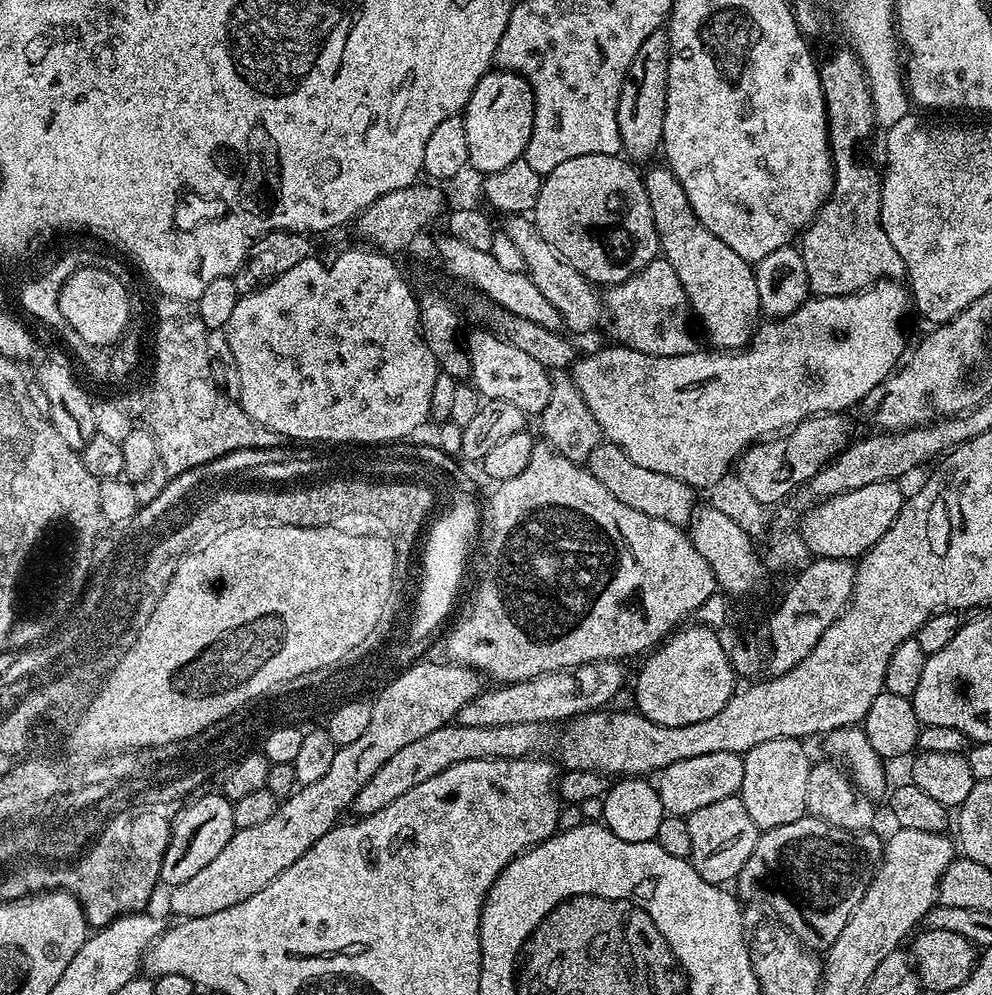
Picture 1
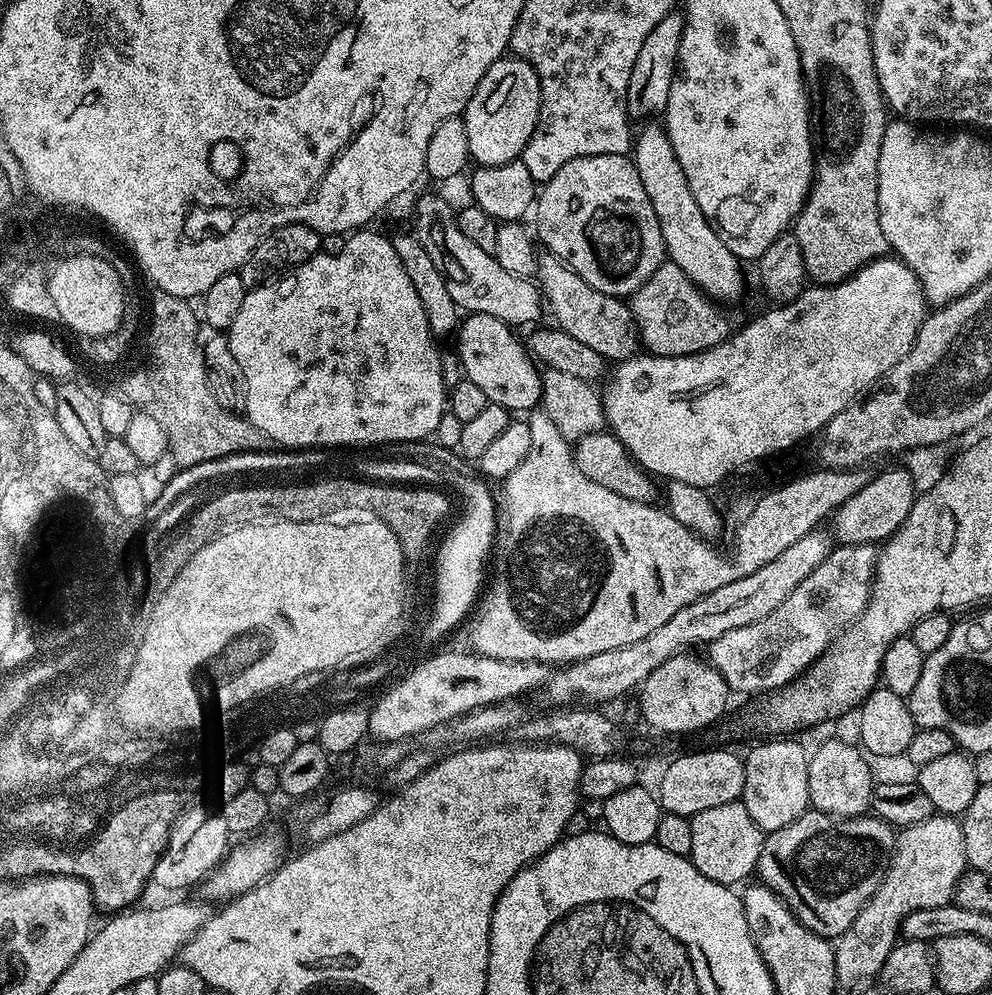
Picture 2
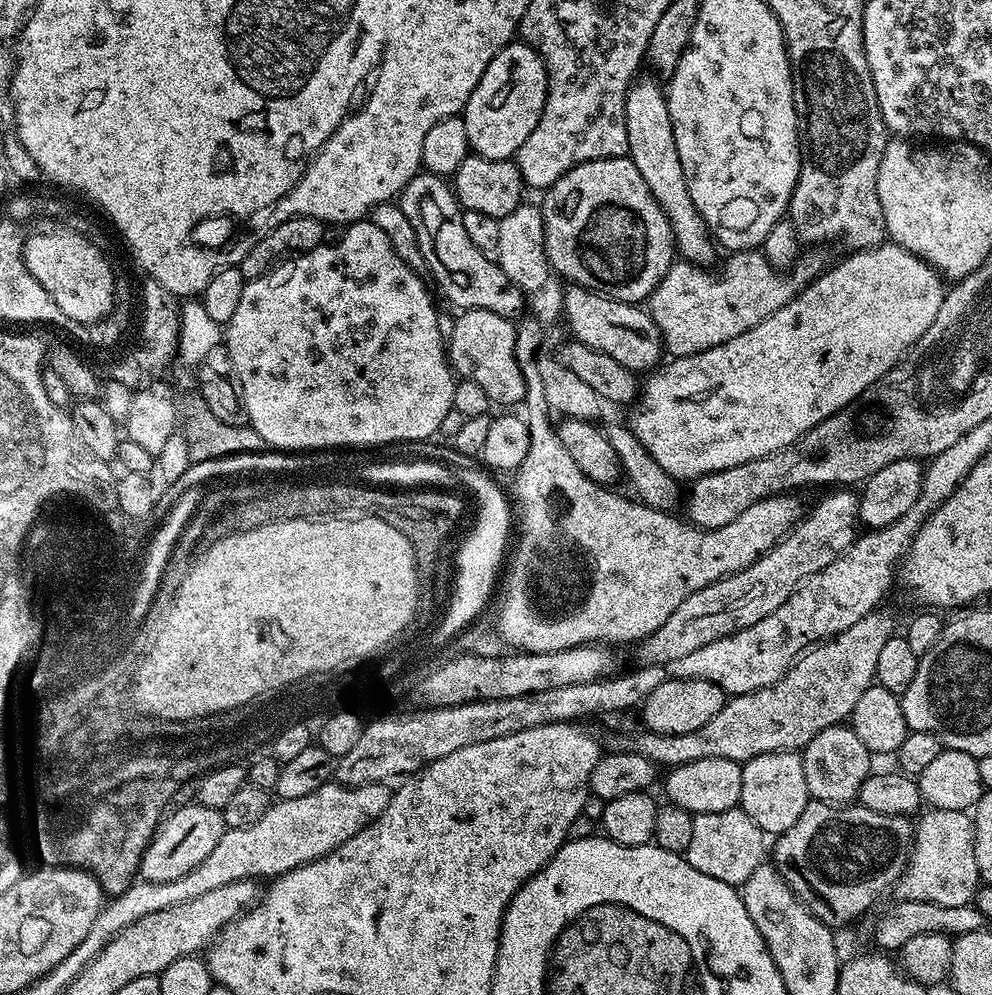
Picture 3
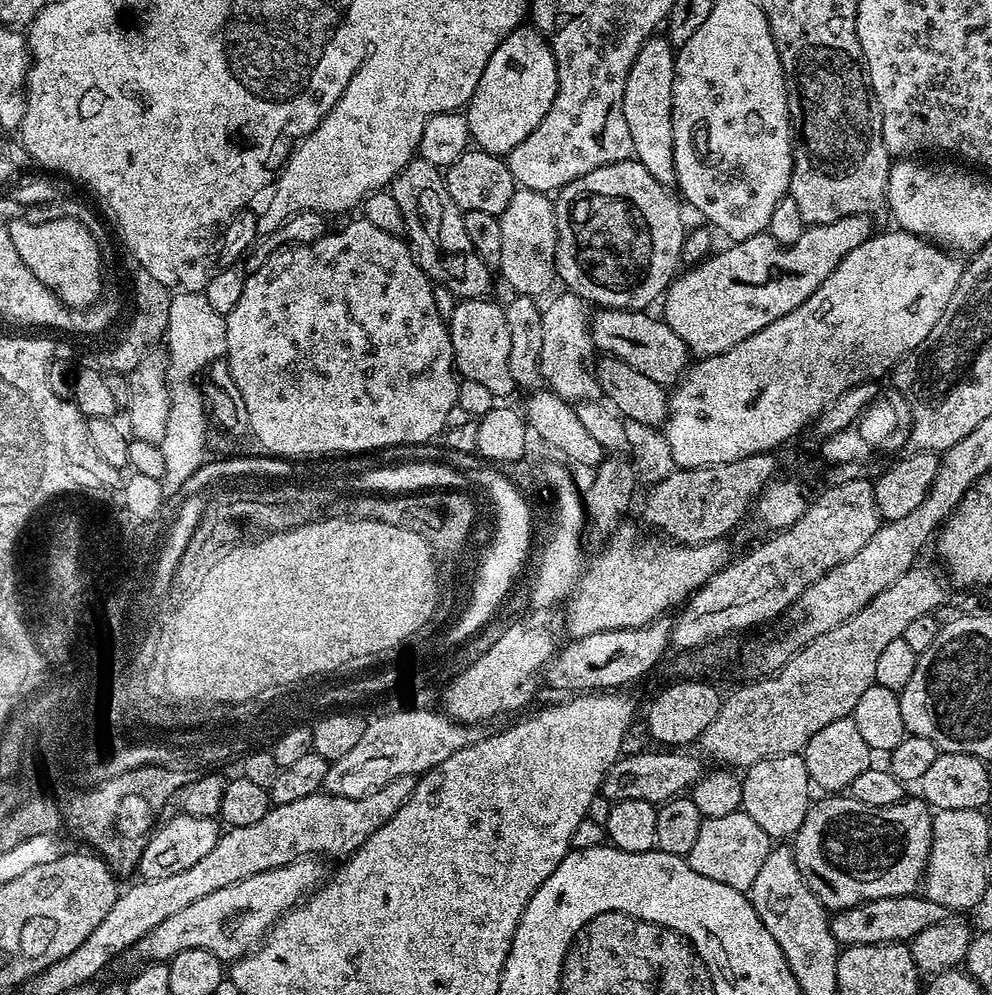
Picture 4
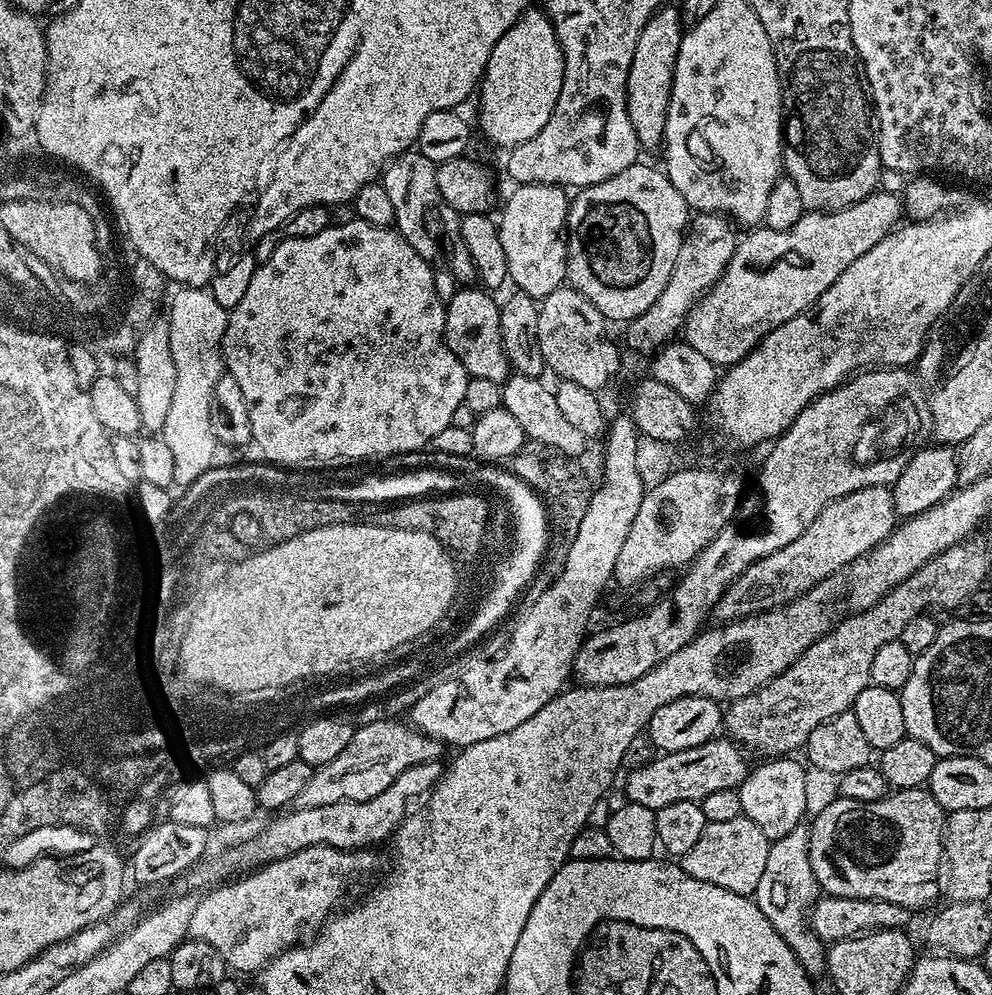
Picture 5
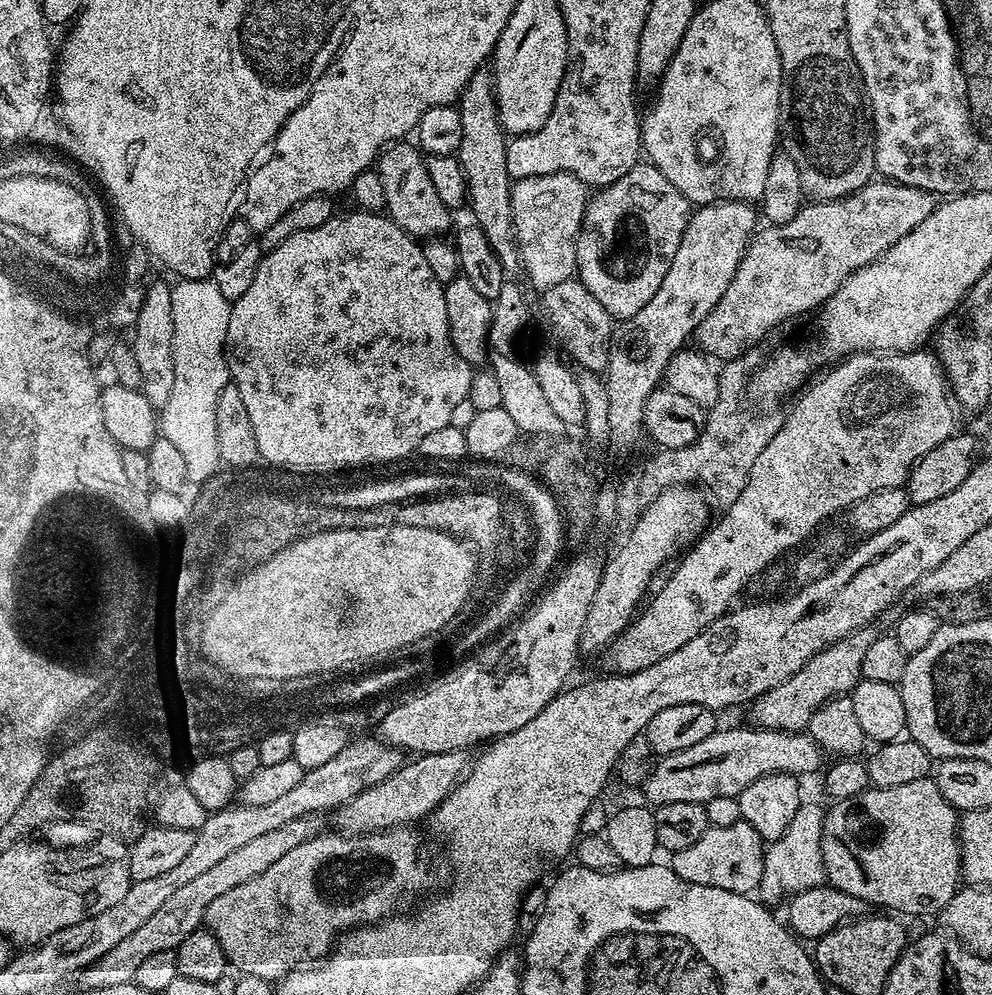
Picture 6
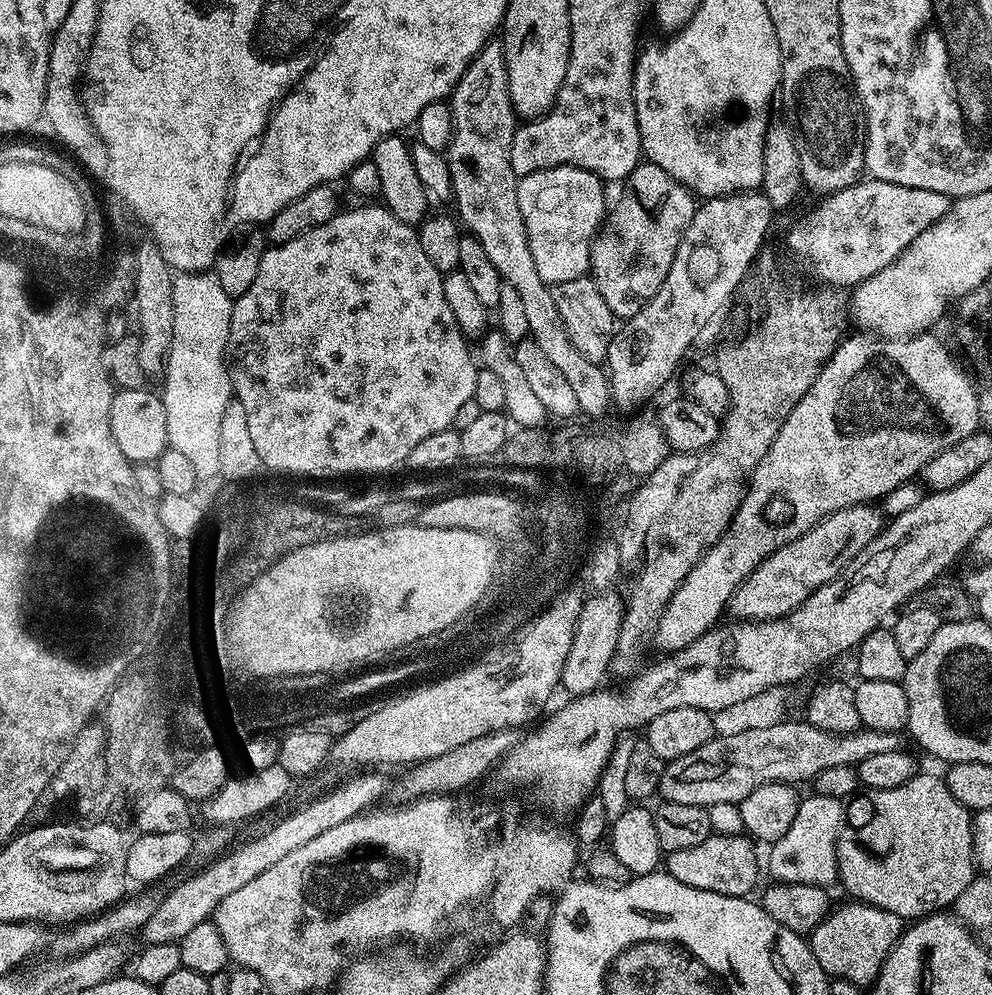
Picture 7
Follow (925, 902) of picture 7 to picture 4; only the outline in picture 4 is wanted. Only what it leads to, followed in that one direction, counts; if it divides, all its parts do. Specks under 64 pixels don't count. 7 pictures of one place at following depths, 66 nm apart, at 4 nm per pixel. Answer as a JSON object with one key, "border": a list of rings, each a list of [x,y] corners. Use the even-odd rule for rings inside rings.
{"border":[[[828,794],[823,798],[809,807],[790,847],[806,886],[825,910],[840,912],[868,900],[910,896],[921,887],[932,845],[933,809],[919,798],[905,798],[890,806],[862,806],[862,802],[847,794]]]}

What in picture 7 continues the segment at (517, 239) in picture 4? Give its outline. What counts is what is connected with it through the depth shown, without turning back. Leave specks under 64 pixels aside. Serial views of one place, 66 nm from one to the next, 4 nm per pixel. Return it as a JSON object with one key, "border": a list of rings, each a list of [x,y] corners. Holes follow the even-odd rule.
{"border":[[[554,166],[553,168],[543,168],[537,172],[531,172],[517,179],[518,186],[518,210],[522,210],[522,222],[526,222],[526,238],[530,242],[530,254],[534,254],[534,267],[548,284],[561,284],[562,282],[570,282],[579,276],[589,275],[592,263],[590,262],[590,254],[592,253],[592,241],[596,238],[596,233],[600,231],[606,219],[606,204],[604,208],[604,188],[605,181],[599,176],[595,176],[590,170],[582,170],[578,166]]]}

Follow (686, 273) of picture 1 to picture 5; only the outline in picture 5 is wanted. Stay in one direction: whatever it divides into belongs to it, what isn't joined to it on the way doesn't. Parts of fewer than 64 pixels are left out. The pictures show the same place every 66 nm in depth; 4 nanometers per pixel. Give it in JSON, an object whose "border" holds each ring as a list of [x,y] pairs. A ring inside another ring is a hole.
{"border":[[[668,2],[654,13],[650,22],[646,22],[646,26],[642,26],[642,34],[638,34],[626,82],[626,110],[630,116],[630,126],[634,128],[641,149],[659,149],[664,143],[666,114],[674,82],[674,66],[684,33],[679,7],[675,3]]]}

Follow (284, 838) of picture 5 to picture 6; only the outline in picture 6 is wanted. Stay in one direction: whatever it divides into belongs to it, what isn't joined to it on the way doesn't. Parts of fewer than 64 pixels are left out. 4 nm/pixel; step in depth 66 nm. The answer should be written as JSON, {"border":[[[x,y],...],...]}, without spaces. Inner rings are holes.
{"border":[[[463,748],[453,752],[425,752],[409,759],[412,760],[409,764],[408,761],[401,763],[397,772],[390,774],[382,782],[370,786],[362,794],[358,794],[356,799],[335,809],[336,824],[340,827],[337,829],[344,834],[363,834],[365,832],[386,832],[401,826],[415,825],[415,820],[420,820],[423,816],[425,819],[431,814],[444,801],[446,794],[450,794],[450,790],[454,790],[454,786],[464,779],[470,767],[470,756],[468,755],[469,753]]]}

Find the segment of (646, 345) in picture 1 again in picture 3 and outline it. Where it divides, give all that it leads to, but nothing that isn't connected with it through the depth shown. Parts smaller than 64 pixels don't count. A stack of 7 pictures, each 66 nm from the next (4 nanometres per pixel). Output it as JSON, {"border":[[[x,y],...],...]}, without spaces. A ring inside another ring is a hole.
{"border":[[[753,250],[751,252],[734,252],[731,253],[727,258],[728,261],[724,264],[724,269],[721,272],[712,272],[716,270],[709,270],[707,267],[690,264],[687,260],[677,259],[673,264],[668,267],[668,272],[662,278],[662,282],[658,282],[658,286],[652,291],[651,296],[648,297],[646,301],[646,309],[649,315],[652,316],[654,323],[660,332],[660,339],[662,341],[663,347],[668,348],[672,351],[671,355],[673,357],[678,356],[693,356],[698,354],[702,350],[710,350],[714,346],[722,346],[722,342],[730,342],[730,338],[738,338],[738,334],[746,334],[746,330],[750,330],[754,326],[758,326],[758,322],[762,322],[770,314],[774,314],[774,310],[782,310],[782,306],[786,306],[786,302],[790,302],[796,297],[797,291],[801,288],[807,288],[821,272],[825,271],[826,263],[824,264],[824,256],[820,250],[808,250],[801,255],[800,259],[792,265],[790,269],[790,274],[787,271],[775,268],[768,259],[764,256],[763,251]]]}

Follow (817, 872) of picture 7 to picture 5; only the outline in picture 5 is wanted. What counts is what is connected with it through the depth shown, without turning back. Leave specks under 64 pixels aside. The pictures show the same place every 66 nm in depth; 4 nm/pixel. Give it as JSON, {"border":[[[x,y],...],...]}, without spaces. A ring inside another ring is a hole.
{"border":[[[797,826],[786,834],[786,838],[771,841],[766,854],[766,870],[762,870],[762,878],[754,893],[758,910],[766,914],[766,922],[782,934],[782,942],[794,950],[794,958],[809,974],[823,973],[826,968],[826,945],[814,934],[808,925],[808,914],[813,901],[818,898],[818,885],[814,872],[810,870],[808,857],[808,828]]]}

